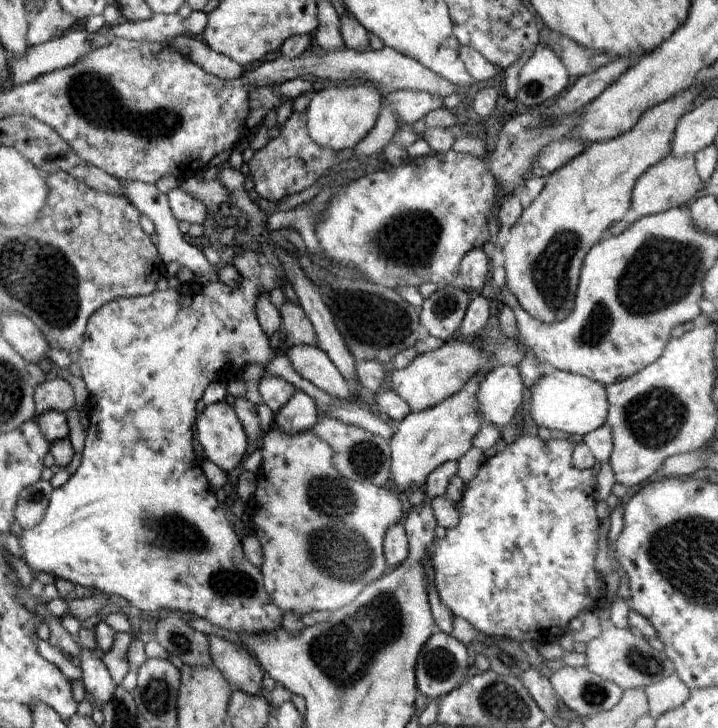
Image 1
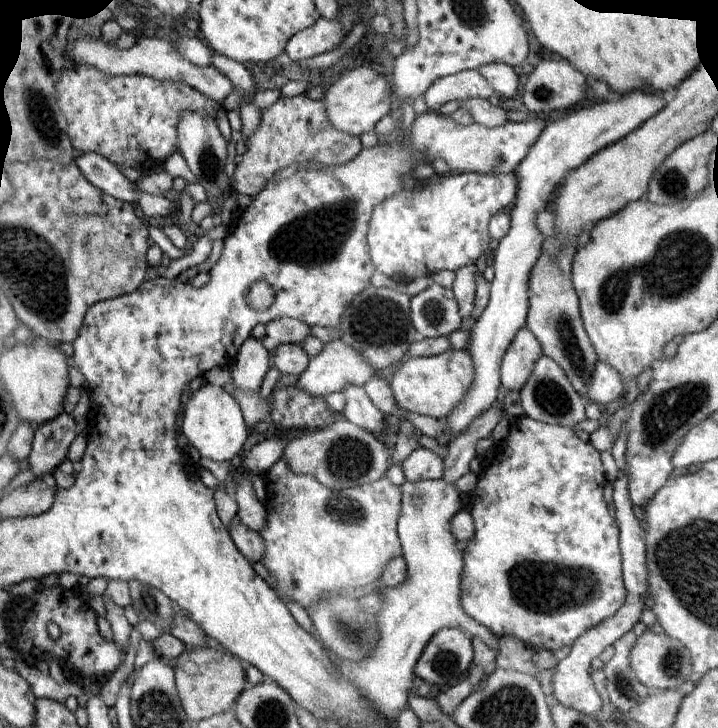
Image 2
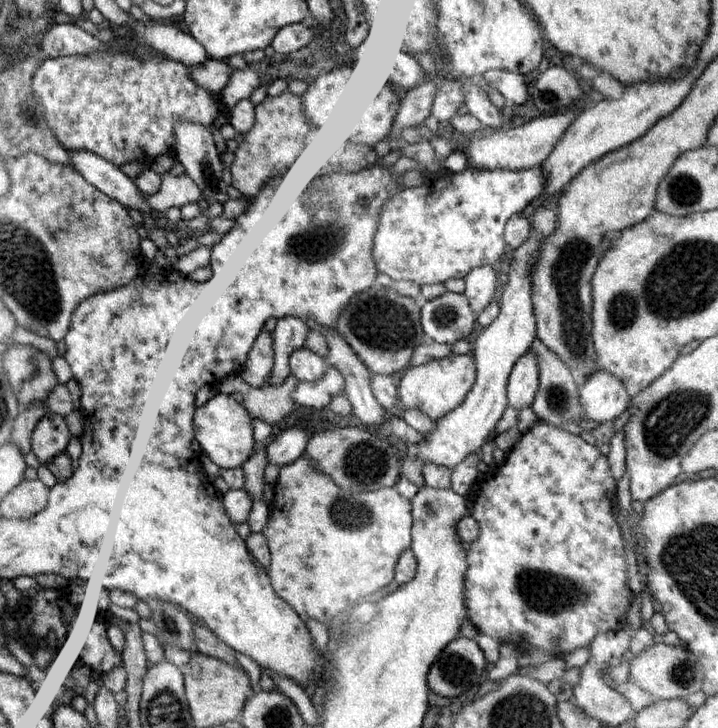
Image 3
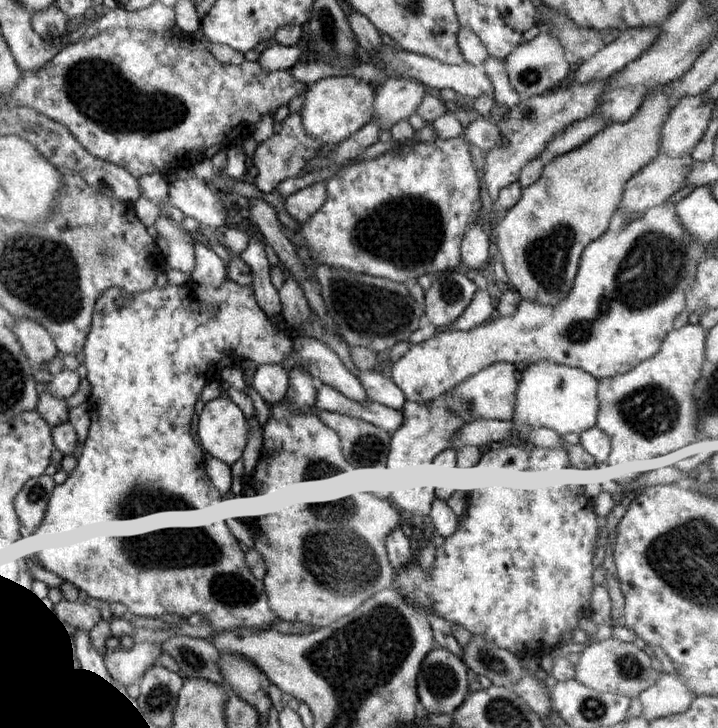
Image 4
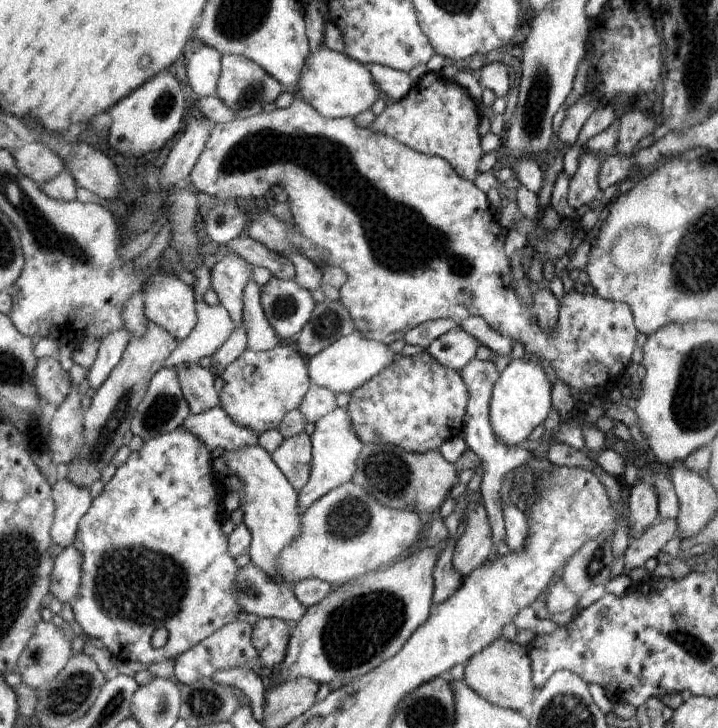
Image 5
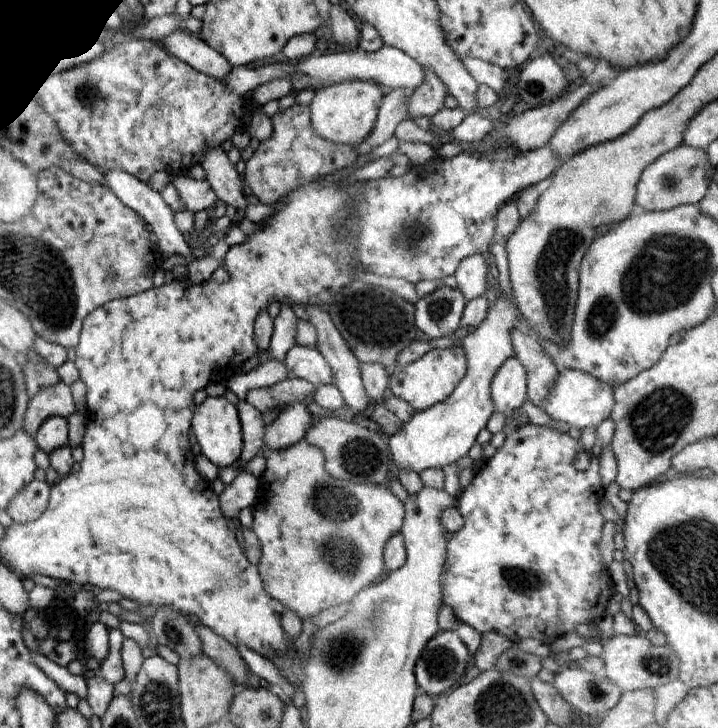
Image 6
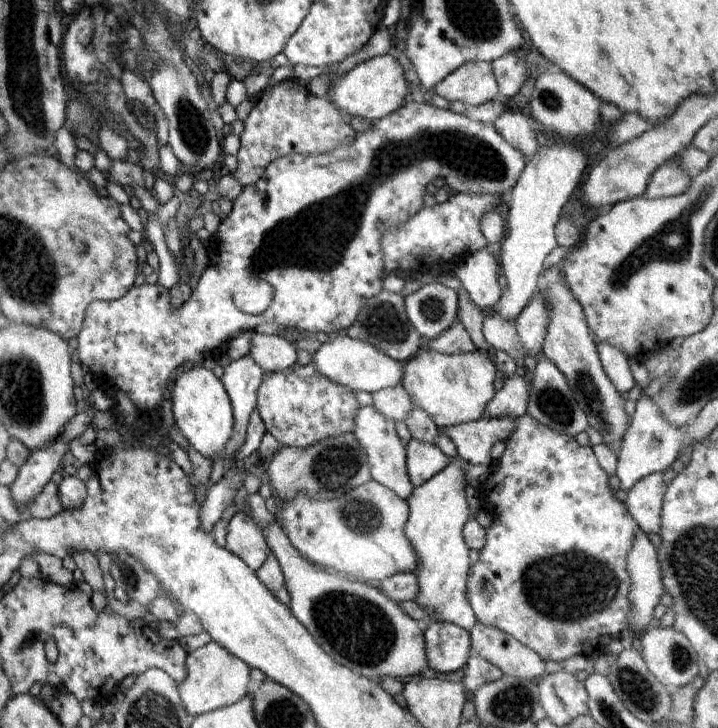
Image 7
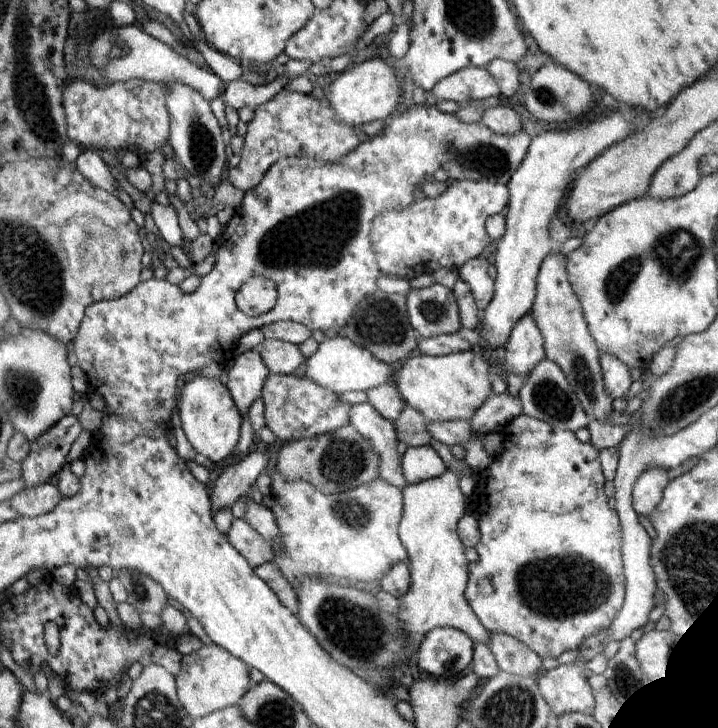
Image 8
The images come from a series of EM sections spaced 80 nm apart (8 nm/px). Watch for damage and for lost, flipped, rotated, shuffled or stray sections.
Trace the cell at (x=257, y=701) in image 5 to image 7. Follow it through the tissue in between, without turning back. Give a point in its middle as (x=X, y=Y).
(x=479, y=671)

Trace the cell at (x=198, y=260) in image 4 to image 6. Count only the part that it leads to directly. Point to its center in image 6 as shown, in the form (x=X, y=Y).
(x=132, y=192)

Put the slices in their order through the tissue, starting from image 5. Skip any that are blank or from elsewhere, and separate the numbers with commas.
5, 7, 8, 2, 3, 6, 1, 4

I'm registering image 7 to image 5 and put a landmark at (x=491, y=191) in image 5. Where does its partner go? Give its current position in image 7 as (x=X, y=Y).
(x=226, y=191)

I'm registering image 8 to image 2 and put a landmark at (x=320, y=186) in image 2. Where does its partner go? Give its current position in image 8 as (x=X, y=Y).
(x=320, y=186)

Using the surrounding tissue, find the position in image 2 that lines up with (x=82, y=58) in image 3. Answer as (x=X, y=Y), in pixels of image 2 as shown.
(x=99, y=67)

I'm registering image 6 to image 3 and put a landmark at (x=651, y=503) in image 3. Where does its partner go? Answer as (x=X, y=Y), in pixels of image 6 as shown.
(x=642, y=499)

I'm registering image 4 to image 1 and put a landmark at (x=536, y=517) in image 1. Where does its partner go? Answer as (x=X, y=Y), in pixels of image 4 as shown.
(x=538, y=526)

